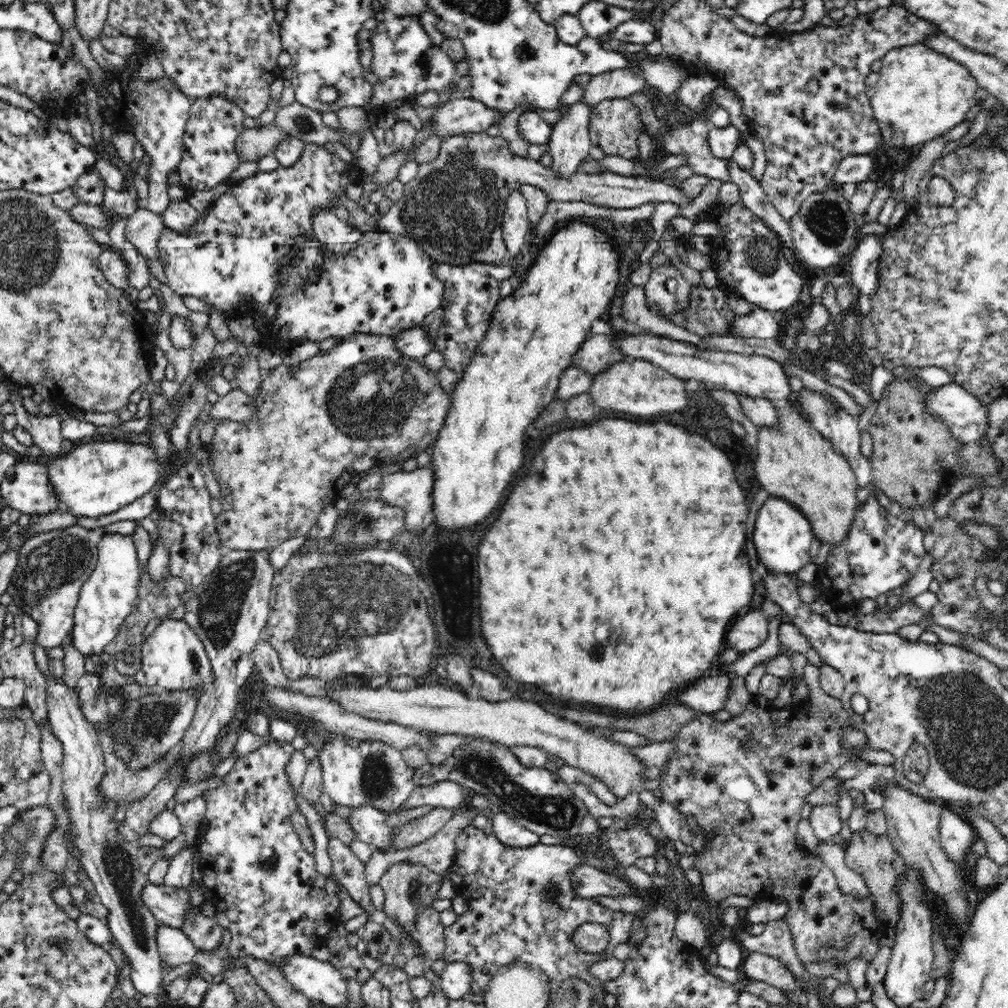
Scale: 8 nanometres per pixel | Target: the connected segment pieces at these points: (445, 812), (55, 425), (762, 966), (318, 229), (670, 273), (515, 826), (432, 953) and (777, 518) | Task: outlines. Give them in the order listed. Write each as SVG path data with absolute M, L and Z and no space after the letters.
M433 808L431 812L408 822L395 835L395 850L404 850L435 836L456 814L457 810Z
M12 394L10 401L16 408L15 415L18 425L30 431L34 444L48 455L50 460L60 458L62 452L63 436L61 435L62 410L59 410L57 419L44 416L32 416L22 407L22 397Z
M746 951L741 971L744 978L764 981L782 992L794 990L801 994L788 968L776 958L760 952Z
M318 207L311 212L312 235L332 253L345 253L356 247L362 232L338 218L330 207Z
M668 263L650 273L645 283L646 306L663 318L685 312L688 304L693 302L694 289L699 286L688 283L680 269Z
M492 810L489 817L492 819L494 837L500 845L506 848L527 848L539 843L540 836L528 831L509 814Z
M432 907L424 908L424 912L416 920L413 937L421 948L421 953L430 961L444 959L444 924L440 921L440 912Z
M771 497L758 510L752 530L752 544L758 556L757 564L762 573L794 575L810 561L809 548L813 534L809 522L786 500Z

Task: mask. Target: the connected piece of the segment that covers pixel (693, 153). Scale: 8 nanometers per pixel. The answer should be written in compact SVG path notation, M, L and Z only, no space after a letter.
M702 104L698 110L697 117L690 124L686 124L684 128L677 128L672 130L664 129L664 136L666 139L662 142L665 146L666 154L672 155L686 155L688 157L688 165L692 166L694 174L707 176L709 179L720 180L724 184L732 182L732 175L730 175L730 161L722 160L712 156L708 146L708 134L713 127L708 119L708 104Z

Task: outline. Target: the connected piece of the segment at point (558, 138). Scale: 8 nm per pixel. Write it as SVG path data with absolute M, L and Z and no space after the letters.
M582 98L566 108L552 127L549 145L554 172L571 175L580 161L589 156L594 145L590 137L590 114L591 106Z

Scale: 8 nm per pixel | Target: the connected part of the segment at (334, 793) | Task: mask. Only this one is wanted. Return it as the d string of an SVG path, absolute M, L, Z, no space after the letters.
M325 733L328 740L323 742L324 745L317 756L322 763L323 774L323 790L326 791L332 802L338 806L346 806L352 811L370 806L379 812L390 815L401 811L405 806L402 805L412 792L414 792L417 784L413 779L415 769L410 768L401 751L384 744L383 742L377 743L376 741L364 740L359 741L354 738L346 737L337 733Z

